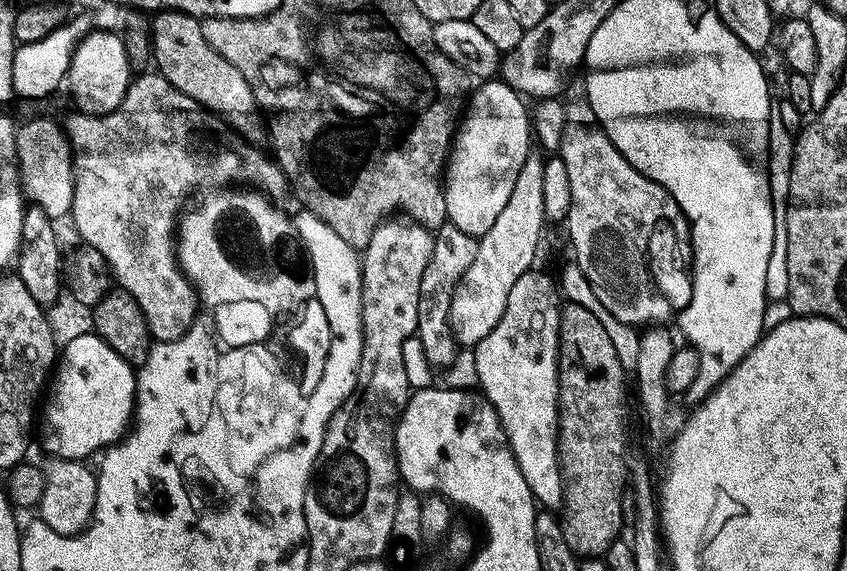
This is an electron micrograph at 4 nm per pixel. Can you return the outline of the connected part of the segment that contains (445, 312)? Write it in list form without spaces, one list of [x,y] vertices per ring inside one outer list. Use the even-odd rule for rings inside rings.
[[[447,223],[435,233],[436,245],[430,258],[430,266],[426,266],[426,274],[422,274],[422,298],[418,298],[418,330],[416,336],[420,340],[420,348],[424,356],[436,368],[448,368],[456,360],[456,335],[452,329],[452,307],[454,294],[466,278],[470,266],[478,258],[480,240],[470,234],[463,233],[452,223]]]

